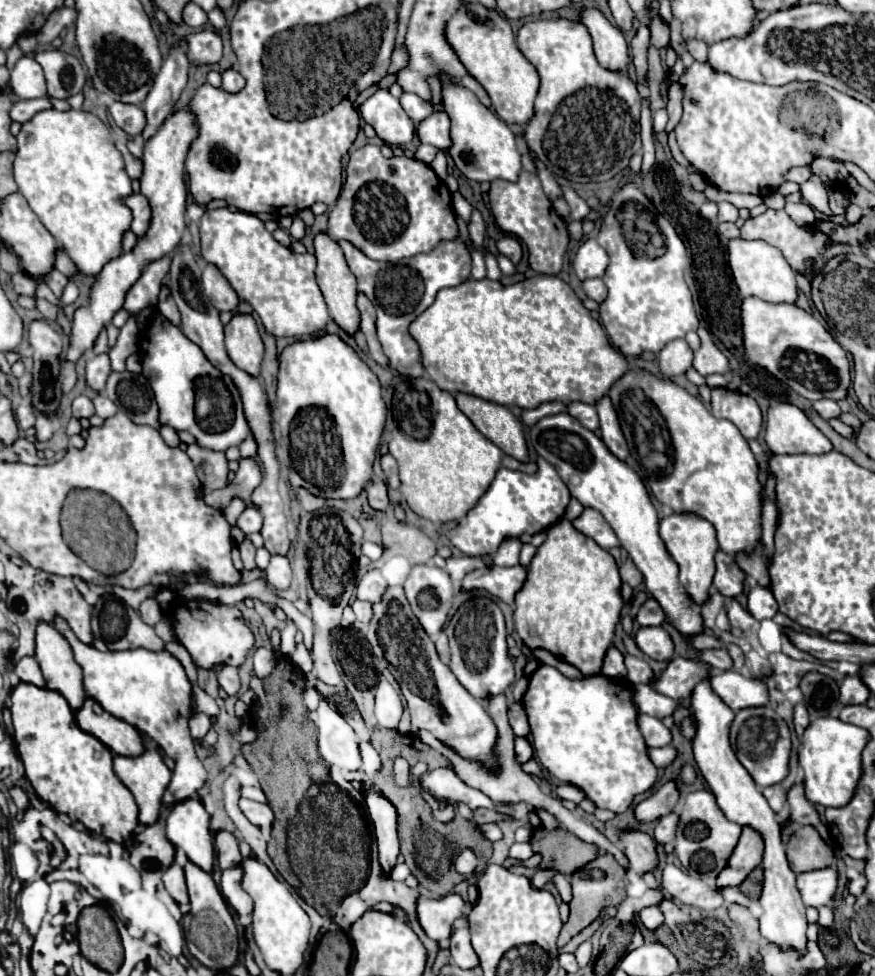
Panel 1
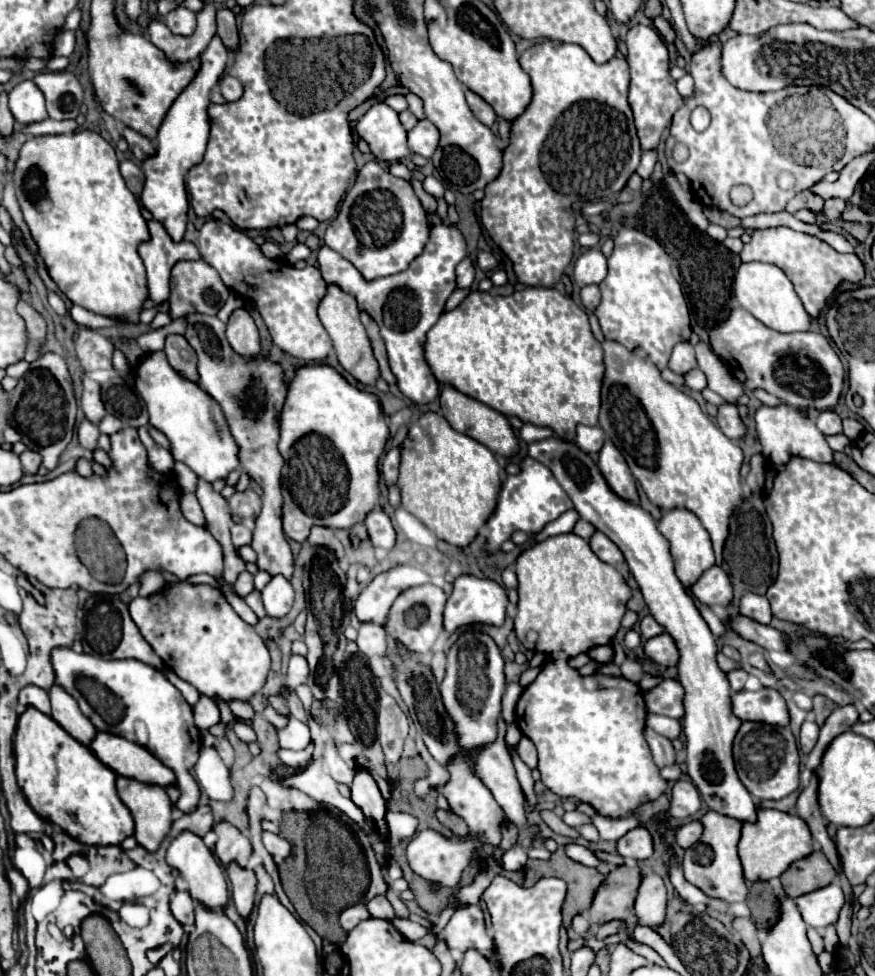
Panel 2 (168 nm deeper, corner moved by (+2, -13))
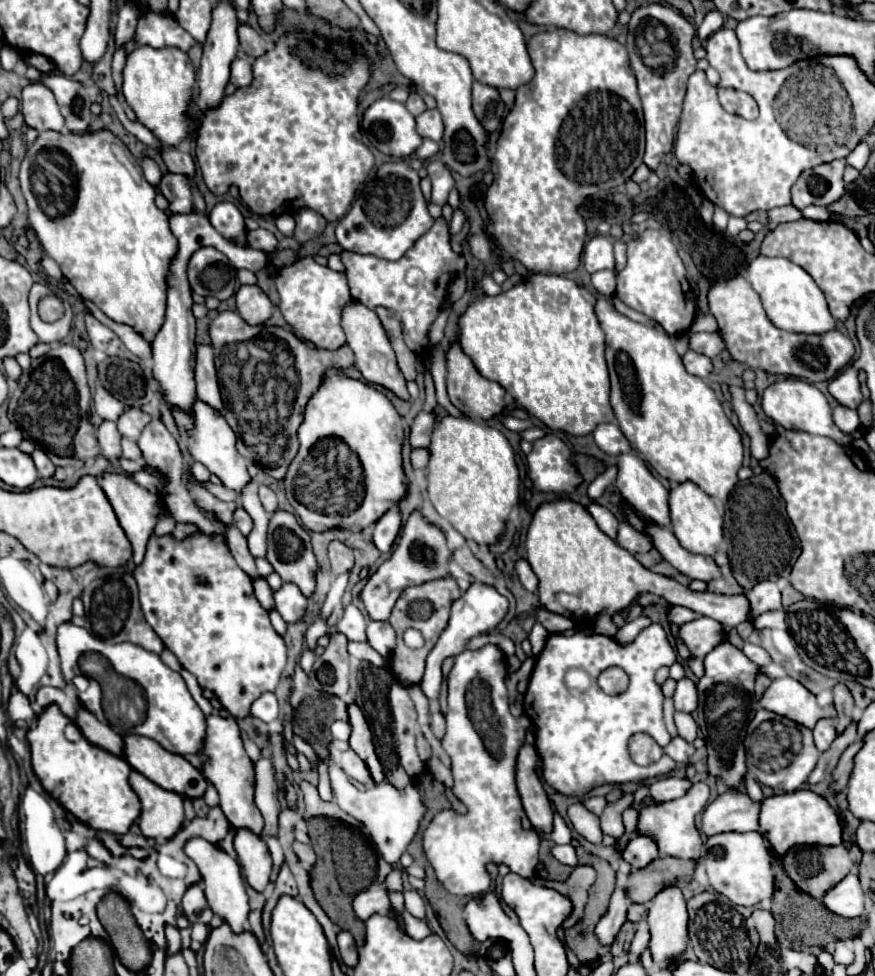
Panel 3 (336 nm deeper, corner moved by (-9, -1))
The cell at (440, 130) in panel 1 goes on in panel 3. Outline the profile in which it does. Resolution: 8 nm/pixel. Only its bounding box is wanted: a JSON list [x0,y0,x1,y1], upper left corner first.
[417,110,443,142]

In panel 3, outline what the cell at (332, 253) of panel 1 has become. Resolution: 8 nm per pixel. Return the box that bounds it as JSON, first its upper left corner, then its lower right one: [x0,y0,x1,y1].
[341,298,409,400]

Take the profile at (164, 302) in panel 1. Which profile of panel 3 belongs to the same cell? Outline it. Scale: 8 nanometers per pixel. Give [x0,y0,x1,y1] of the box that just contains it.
[195,344,221,410]

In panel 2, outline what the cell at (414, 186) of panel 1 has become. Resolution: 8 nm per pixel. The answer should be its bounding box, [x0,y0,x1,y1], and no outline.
[324,162,428,280]

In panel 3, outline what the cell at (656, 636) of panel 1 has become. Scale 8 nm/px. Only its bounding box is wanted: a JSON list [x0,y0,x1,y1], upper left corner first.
[677,616,727,658]

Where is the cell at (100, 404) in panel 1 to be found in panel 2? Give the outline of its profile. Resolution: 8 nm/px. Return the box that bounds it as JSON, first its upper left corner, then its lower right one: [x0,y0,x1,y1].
[100,416,124,436]

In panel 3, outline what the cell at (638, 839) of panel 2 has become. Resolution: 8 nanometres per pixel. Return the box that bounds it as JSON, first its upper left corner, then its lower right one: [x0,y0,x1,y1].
[621,834,657,868]

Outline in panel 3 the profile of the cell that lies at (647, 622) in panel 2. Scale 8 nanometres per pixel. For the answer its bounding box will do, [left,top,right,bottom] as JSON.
[667,606,697,624]

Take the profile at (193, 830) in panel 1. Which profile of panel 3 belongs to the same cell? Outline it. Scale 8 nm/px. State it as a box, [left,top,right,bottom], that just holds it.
[185,838,249,932]

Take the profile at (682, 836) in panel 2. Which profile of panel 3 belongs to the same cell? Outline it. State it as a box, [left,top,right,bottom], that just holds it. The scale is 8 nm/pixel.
[701,790,761,836]

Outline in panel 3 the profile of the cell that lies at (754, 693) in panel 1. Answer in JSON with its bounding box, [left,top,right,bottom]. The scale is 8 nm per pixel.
[759,676,835,728]

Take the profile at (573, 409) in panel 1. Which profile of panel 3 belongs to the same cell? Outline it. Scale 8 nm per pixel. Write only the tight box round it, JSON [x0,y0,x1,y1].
[593,422,631,456]

